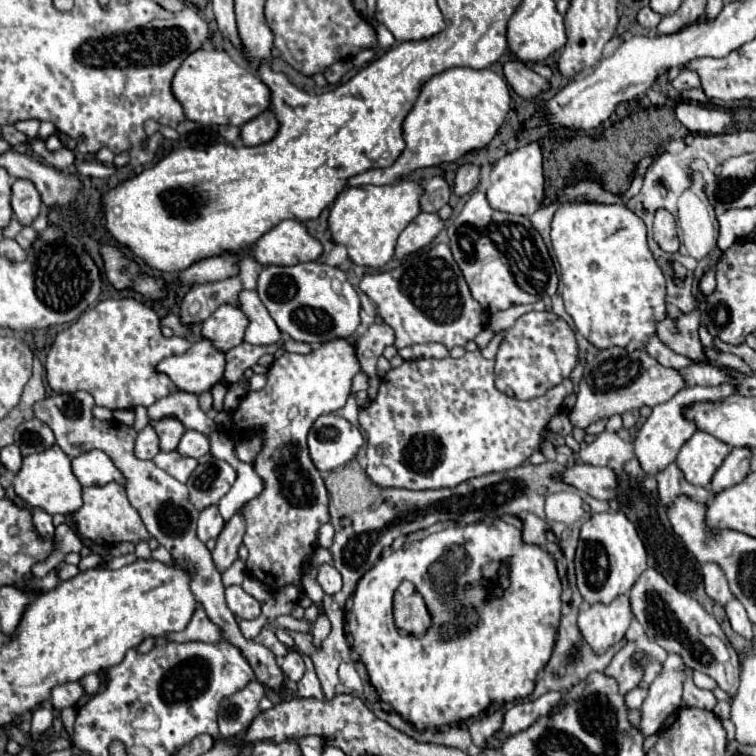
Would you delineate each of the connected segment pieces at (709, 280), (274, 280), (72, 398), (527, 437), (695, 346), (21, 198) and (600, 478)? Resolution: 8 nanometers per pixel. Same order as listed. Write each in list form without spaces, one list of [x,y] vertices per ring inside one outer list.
[[[715,265],[701,277],[699,285],[701,285],[701,293],[703,293],[705,297],[715,291],[715,285],[717,285],[717,283],[715,283]]]
[[[319,261],[293,267],[265,267],[259,275],[257,293],[279,331],[301,343],[323,345],[335,339],[351,339],[361,323],[359,295],[345,273],[339,267],[329,267]]]
[[[77,391],[73,395],[67,395],[67,393],[51,395],[43,401],[39,401],[39,405],[35,405],[33,413],[39,421],[47,423],[53,429],[57,445],[69,457],[79,457],[81,453],[87,453],[91,449],[101,449],[103,453],[107,453],[111,457],[115,467],[125,477],[123,487],[127,489],[127,497],[129,497],[131,505],[139,511],[139,515],[141,515],[147,531],[151,533],[151,537],[155,537],[159,541],[159,545],[163,545],[175,557],[175,561],[191,575],[191,593],[193,593],[195,601],[201,603],[207,617],[221,629],[223,641],[235,645],[243,653],[243,657],[251,665],[257,681],[261,681],[265,687],[279,693],[283,689],[285,675],[283,675],[281,667],[277,665],[277,657],[267,647],[245,639],[239,631],[239,625],[237,625],[233,613],[227,609],[227,603],[223,597],[225,587],[221,583],[221,573],[215,569],[211,553],[205,547],[205,543],[201,543],[195,535],[199,511],[189,503],[187,487],[183,483],[179,483],[177,479],[173,479],[163,469],[155,467],[153,461],[137,459],[133,455],[137,431],[133,427],[127,427],[127,425],[115,421],[115,419],[111,419],[111,421],[95,419],[91,413],[93,405],[95,405],[93,397],[87,391]]]
[[[479,351],[465,353],[461,359],[413,359],[391,369],[381,379],[379,393],[371,405],[359,411],[359,425],[367,433],[365,471],[369,479],[377,487],[443,489],[457,487],[471,477],[509,471],[525,463],[531,453],[539,451],[543,441],[541,431],[547,427],[551,415],[559,413],[561,401],[573,393],[573,385],[565,379],[537,399],[519,401],[497,391],[493,379],[493,361],[483,359]]]
[[[697,307],[675,321],[667,317],[657,325],[657,337],[675,353],[693,359],[693,363],[707,363],[703,343],[699,341],[699,333],[697,333],[699,319],[701,313]]]
[[[17,179],[13,183],[11,207],[13,207],[15,217],[21,221],[21,225],[33,223],[33,219],[39,215],[39,209],[41,209],[41,197],[31,181]]]
[[[581,463],[567,467],[559,477],[565,483],[577,487],[579,491],[585,491],[591,497],[605,499],[605,501],[615,497],[615,487],[619,483],[619,477],[615,475],[613,469],[595,467],[595,465],[581,465]]]

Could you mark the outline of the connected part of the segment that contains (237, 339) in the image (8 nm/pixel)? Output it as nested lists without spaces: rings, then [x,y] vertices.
[[[221,305],[201,327],[201,337],[211,341],[215,349],[227,353],[243,341],[249,319],[239,307]]]

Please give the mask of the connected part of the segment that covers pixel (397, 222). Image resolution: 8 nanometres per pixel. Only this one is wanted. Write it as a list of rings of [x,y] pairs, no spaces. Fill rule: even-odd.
[[[397,181],[377,187],[347,187],[333,201],[329,213],[329,235],[337,245],[347,245],[347,255],[355,265],[379,269],[391,261],[399,233],[419,215],[419,197],[423,189],[415,181]]]

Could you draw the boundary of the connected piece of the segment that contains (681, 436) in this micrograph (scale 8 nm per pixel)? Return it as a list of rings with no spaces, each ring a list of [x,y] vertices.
[[[723,383],[719,387],[697,387],[695,385],[695,387],[685,387],[679,393],[675,393],[675,397],[671,397],[669,401],[661,403],[661,405],[655,405],[651,417],[641,425],[641,429],[637,431],[637,437],[635,437],[635,457],[639,459],[643,471],[649,477],[663,471],[669,463],[675,461],[677,451],[681,449],[681,445],[697,431],[697,427],[683,417],[683,409],[687,405],[703,403],[703,401],[719,401],[719,399],[731,395],[731,393],[737,393],[737,389],[727,385],[727,383]]]

